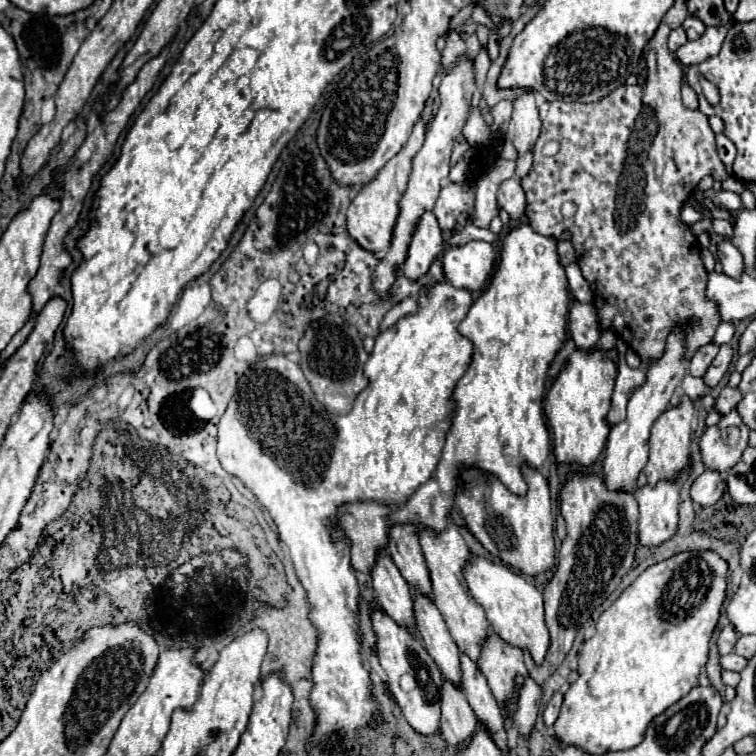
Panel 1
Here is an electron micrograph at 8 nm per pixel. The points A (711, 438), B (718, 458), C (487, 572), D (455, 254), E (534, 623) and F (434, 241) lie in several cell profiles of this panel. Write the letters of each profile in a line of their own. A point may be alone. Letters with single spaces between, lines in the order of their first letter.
A B
C E
D
F

